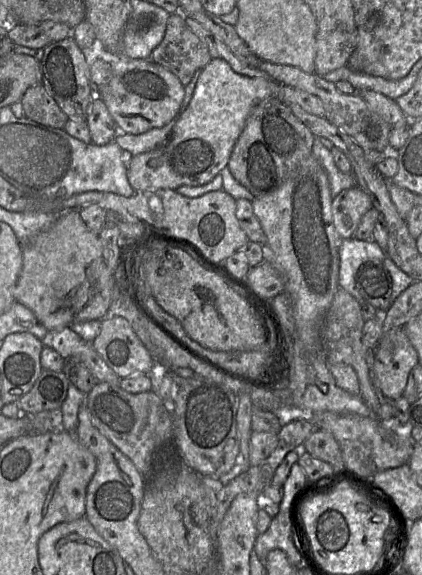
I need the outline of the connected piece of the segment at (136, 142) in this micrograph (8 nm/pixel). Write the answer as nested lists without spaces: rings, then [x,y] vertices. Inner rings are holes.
[[[175,117],[165,126],[153,128],[140,135],[118,133],[114,140],[122,150],[128,151],[133,156],[136,156],[163,145],[169,138],[176,122],[177,119]]]

